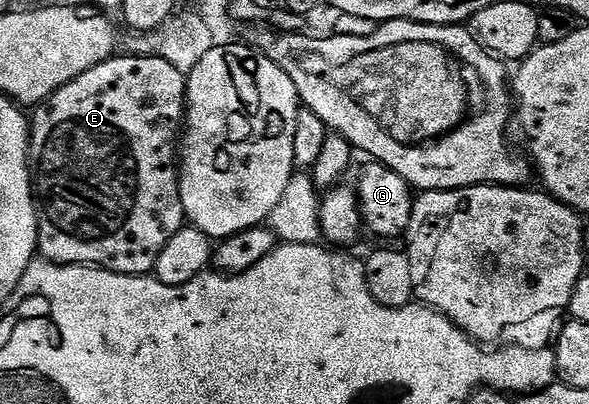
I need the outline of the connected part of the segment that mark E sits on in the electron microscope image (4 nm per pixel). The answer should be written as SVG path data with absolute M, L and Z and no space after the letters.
M115 55L109 61L100 63L84 71L76 79L60 87L41 105L33 110L30 121L30 171L34 186L34 200L38 207L38 253L41 260L57 265L97 265L113 273L123 273L141 277L154 273L160 259L160 251L168 247L168 239L176 235L187 224L186 212L178 190L178 171L176 158L180 153L180 134L184 129L186 112L187 74L181 73L172 63L159 57L139 57L137 55Z

